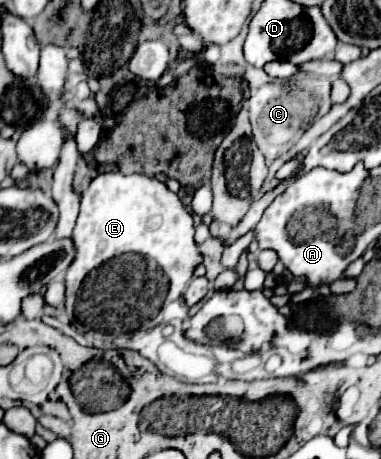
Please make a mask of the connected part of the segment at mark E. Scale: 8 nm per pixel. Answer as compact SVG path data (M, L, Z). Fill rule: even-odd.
M120 171L98 175L82 193L80 215L76 219L72 241L76 247L76 257L64 275L65 307L68 312L74 309L74 293L78 291L78 285L86 273L110 257L140 253L152 261L158 261L160 269L170 277L170 303L184 295L194 271L204 261L204 255L194 241L192 213L184 207L180 197L168 189L166 183L148 175L124 175Z

